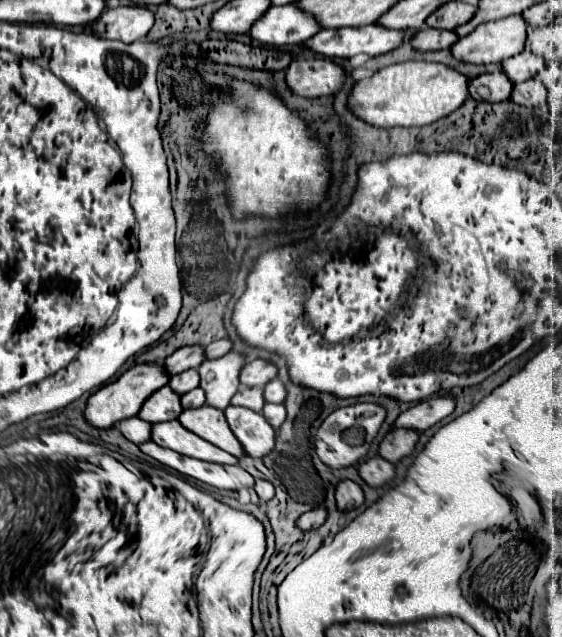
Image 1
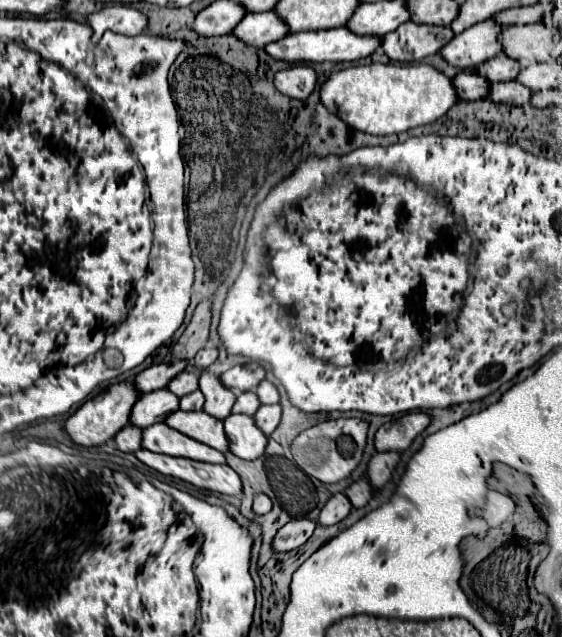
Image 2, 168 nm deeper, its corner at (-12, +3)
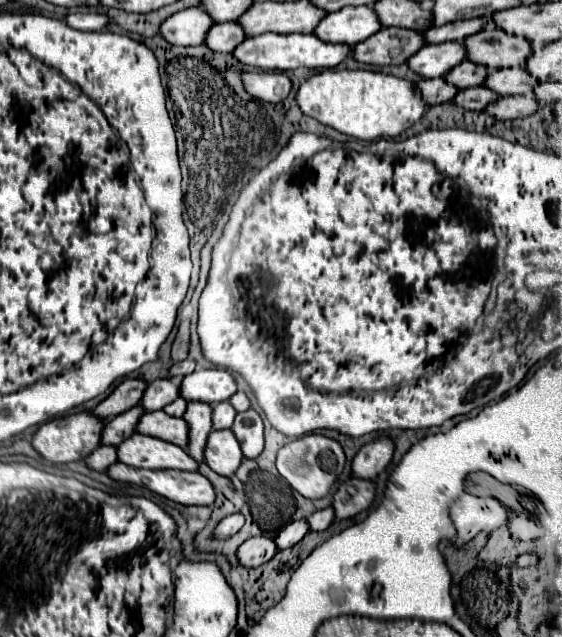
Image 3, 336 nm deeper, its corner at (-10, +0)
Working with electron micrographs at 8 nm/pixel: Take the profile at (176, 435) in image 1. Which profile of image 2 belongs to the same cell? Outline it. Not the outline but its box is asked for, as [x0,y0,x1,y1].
[142,423,224,463]

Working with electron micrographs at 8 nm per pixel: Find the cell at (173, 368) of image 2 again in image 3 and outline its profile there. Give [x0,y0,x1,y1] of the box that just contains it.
[94,378,148,420]

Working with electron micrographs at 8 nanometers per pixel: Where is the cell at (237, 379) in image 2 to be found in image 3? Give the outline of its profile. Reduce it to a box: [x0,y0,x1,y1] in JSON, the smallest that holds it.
[180,370,236,404]

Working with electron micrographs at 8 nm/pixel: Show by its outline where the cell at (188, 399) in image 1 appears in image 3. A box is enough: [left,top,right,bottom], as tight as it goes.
[164,398,188,418]

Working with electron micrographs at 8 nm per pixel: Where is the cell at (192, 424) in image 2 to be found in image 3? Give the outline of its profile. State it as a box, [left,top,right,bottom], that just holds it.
[138,410,190,446]

